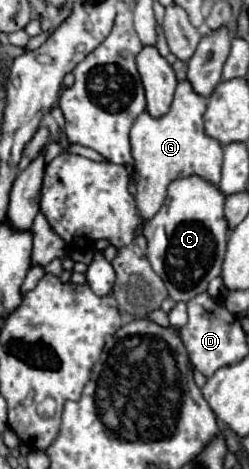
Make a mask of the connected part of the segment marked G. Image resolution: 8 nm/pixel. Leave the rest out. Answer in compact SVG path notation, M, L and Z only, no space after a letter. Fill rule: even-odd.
M188 81L178 83L174 101L170 111L164 117L150 117L142 113L130 131L130 147L134 165L138 169L138 183L136 183L136 207L140 213L142 223L152 219L166 199L166 189L174 179L198 175L212 185L220 181L222 169L222 147L212 137L204 133L204 111L206 99L198 97Z

